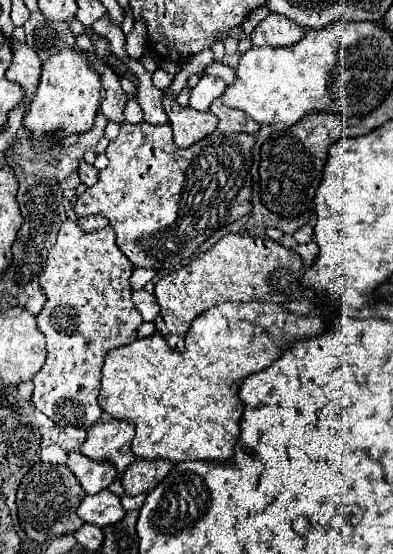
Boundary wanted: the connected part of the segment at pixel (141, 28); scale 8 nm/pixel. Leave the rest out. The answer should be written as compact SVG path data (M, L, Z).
M136 21L132 31L126 35L126 57L140 59L146 49L146 23Z

